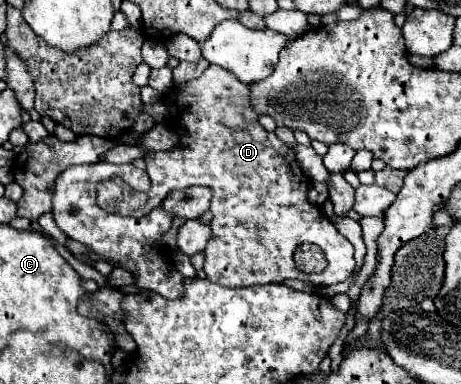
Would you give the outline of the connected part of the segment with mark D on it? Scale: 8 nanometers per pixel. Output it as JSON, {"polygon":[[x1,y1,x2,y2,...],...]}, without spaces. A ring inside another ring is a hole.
{"polygon":[[209,66,199,78,189,80,185,84,173,84,169,96,165,94,163,104,169,106,169,116,173,124,181,124,177,130,179,144,171,150,148,153,145,158,146,172,151,181,149,192,131,192,125,194,125,186,121,180,105,180,97,186,97,204,113,214,121,216,145,216,173,192,185,190,189,186,207,186,213,190,211,200,211,238,205,246,205,274,211,282,231,288,253,286,253,284,269,284,269,282,285,282,289,278,303,280,313,286,331,286,337,282,345,282,355,272,355,258,351,242,337,232,327,216,323,216,319,206,313,206,307,198,309,178,303,174,301,166,297,166,295,150,279,140,275,132,267,132,259,120,255,110,251,108,249,86,239,82,229,70,221,66],[313,242,323,248,327,258,327,268,319,274,305,274,295,268,293,252,299,244]]}

